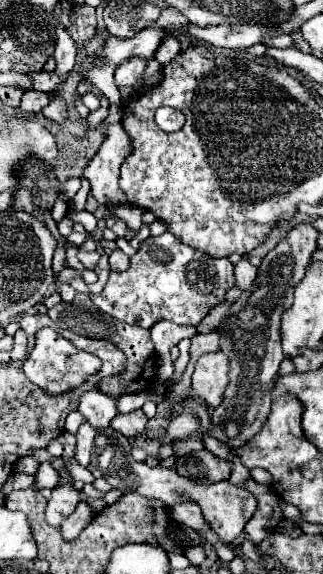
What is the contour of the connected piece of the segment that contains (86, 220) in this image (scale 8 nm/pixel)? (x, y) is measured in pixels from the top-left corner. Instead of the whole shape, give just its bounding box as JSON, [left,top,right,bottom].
[70,210,97,233]

